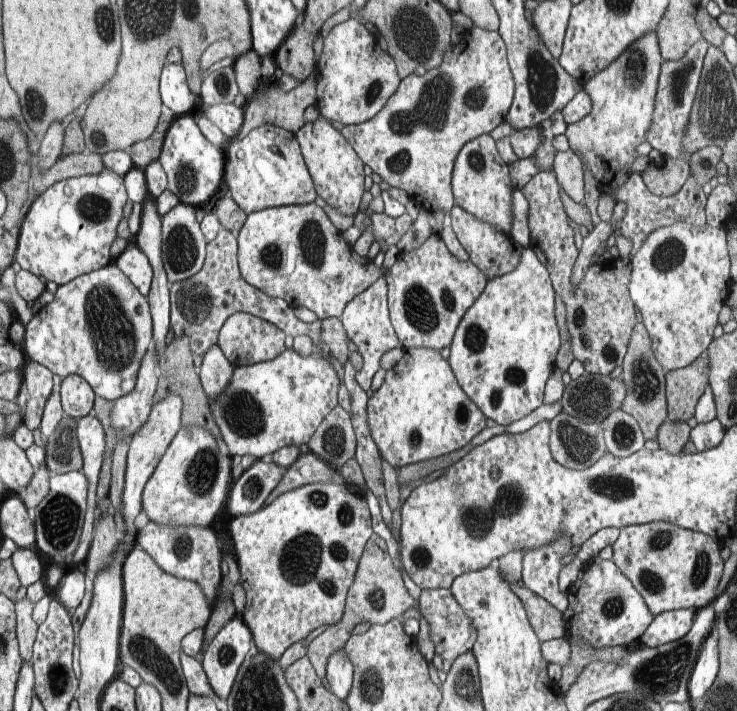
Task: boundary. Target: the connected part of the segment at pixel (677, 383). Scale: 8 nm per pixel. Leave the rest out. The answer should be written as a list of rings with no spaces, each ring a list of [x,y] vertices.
[[[699,356],[691,365],[668,372],[668,418],[688,422],[695,414],[699,398],[707,392],[711,359]]]

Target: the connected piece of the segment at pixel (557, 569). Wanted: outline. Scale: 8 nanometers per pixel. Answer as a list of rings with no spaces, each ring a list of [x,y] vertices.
[[[560,534],[560,538],[556,538],[556,542],[550,542],[548,546],[542,546],[538,550],[523,550],[522,558],[521,584],[547,599],[563,614],[568,608],[568,596],[560,590],[558,576],[565,564],[570,562],[570,550],[570,538],[566,534]]]

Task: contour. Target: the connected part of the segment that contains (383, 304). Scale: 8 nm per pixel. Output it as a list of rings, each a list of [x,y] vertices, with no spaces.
[[[380,278],[375,285],[370,286],[368,290],[364,290],[358,297],[352,298],[352,302],[344,309],[341,319],[344,327],[347,328],[348,338],[356,344],[360,356],[362,356],[364,364],[362,368],[356,371],[355,379],[362,390],[370,394],[370,384],[374,374],[380,370],[380,360],[382,356],[398,347],[398,338],[396,338],[395,328],[390,324],[388,318],[388,302],[386,302],[386,280]]]

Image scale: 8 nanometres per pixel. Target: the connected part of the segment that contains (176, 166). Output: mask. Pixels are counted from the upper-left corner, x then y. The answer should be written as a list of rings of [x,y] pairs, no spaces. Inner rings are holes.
[[[184,114],[175,118],[166,131],[158,161],[167,174],[167,189],[174,192],[180,202],[196,208],[208,202],[224,180],[224,156],[203,134],[198,124],[198,114]]]

